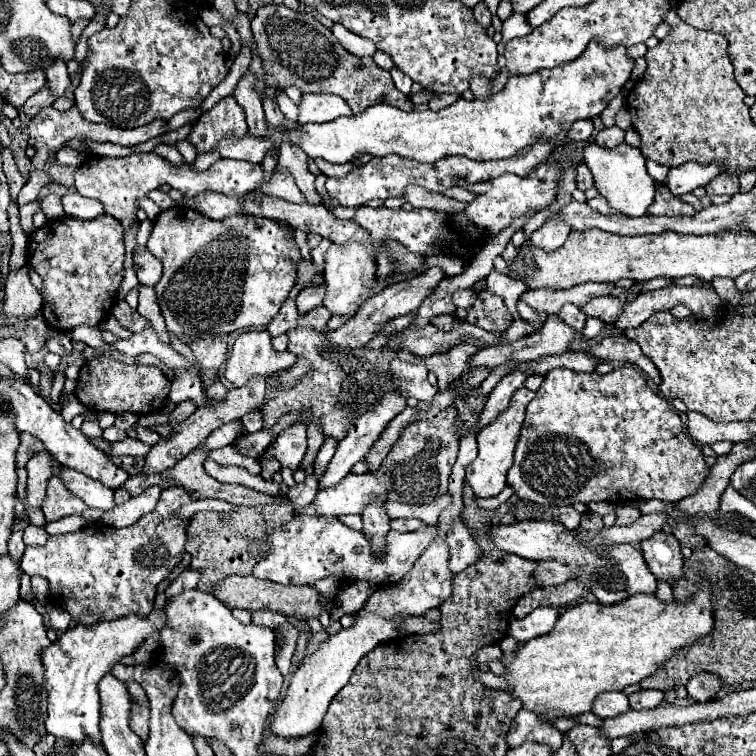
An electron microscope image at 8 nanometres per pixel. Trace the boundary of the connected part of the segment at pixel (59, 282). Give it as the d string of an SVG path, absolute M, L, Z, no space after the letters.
M102 214L94 220L80 220L80 218L60 218L54 222L46 222L42 228L34 230L28 236L28 266L34 268L42 282L42 312L48 326L56 332L72 332L76 326L90 324L98 326L104 322L108 312L112 310L116 302L116 292L122 282L122 270L124 270L124 240L122 240L122 226L116 222L116 218Z

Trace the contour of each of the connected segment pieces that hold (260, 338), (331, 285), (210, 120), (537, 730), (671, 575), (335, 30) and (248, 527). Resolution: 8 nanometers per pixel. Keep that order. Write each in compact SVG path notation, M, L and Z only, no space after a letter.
M252 330L236 338L224 376L236 386L244 386L252 376L272 376L274 372L290 368L294 362L296 356L290 352L276 352L272 348L266 330Z
M356 242L350 244L332 244L332 248L326 252L326 268L324 268L324 280L328 286L324 306L338 316L344 316L352 310L358 310L368 298L372 284L376 280L376 262L368 254L368 250Z
M226 96L218 104L214 104L212 110L204 112L196 120L188 140L200 152L210 152L220 138L228 134L244 136L246 132L248 132L248 126L244 120L244 110L240 108L240 104L236 104L232 96Z
M520 710L512 720L512 726L506 734L506 742L510 748L516 748L524 742L540 742L556 752L562 746L562 732L556 726L540 722L534 712Z
M656 532L652 538L642 542L642 552L648 568L658 580L672 584L684 574L684 556L678 540L672 534Z
M334 24L332 26L332 34L336 36L336 40L350 52L356 56L374 56L376 46L372 44L372 40L368 38L360 38L354 32L346 30L342 24Z
M262 506L258 508L248 508L244 512L230 512L228 518L220 512L198 512L192 516L188 524L188 542L186 542L186 552L192 556L190 568L196 568L202 572L198 590L210 592L218 580L230 574L250 574L256 556L250 554L250 544L252 540L262 540L268 536L274 528L290 522L294 516L292 506L278 506L278 512L262 512Z

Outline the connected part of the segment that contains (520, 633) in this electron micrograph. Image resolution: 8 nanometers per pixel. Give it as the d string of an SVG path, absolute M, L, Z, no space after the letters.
M542 606L536 608L526 618L514 618L508 626L508 636L512 636L518 644L524 644L526 640L532 640L536 636L544 636L556 626L556 620L560 616L560 606Z

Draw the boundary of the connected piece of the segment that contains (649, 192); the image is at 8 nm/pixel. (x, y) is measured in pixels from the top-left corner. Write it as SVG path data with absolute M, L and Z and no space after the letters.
M590 142L584 148L584 162L594 176L598 192L608 200L608 206L614 212L620 212L626 216L644 216L648 212L648 206L654 202L654 196L656 196L656 182L648 174L644 156L638 148L620 144L612 150L608 150L608 148L602 148L602 146L596 146L594 142Z

